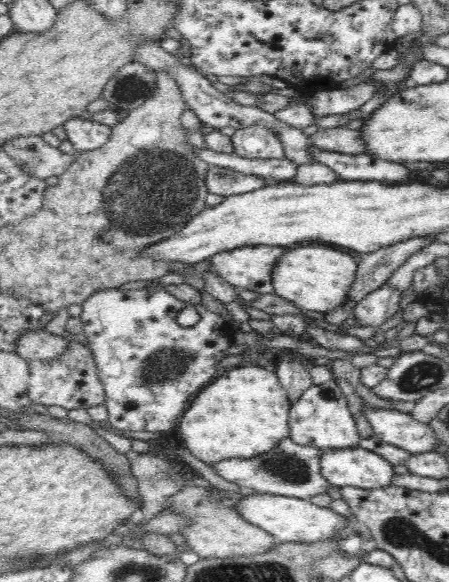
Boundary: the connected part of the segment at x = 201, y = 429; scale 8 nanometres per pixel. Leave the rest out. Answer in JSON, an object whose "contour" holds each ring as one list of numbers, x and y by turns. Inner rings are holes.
{"contour":[[251,362,242,363,235,368,228,368,220,372,208,385,202,387,202,391,198,395,191,399,186,411,178,421,180,437,193,457,208,465,214,465,218,461,232,459,232,457,242,459,256,457,260,453,272,451,274,445,278,445,284,437,290,436,288,419,291,404,275,371,266,370]]}

